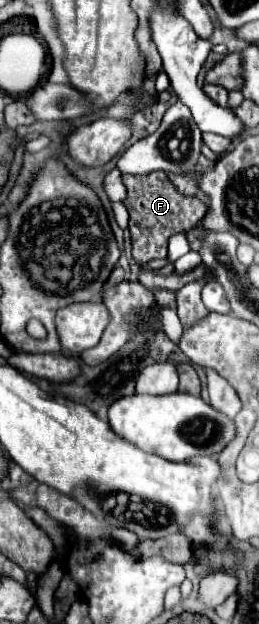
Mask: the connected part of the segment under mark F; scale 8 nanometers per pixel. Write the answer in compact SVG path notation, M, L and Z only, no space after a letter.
M155 171L149 175L121 175L123 185L127 187L127 199L123 201L129 209L129 231L133 237L133 257L141 265L151 259L167 257L167 239L175 233L183 233L191 229L205 217L207 205L197 199L179 193L163 171Z

